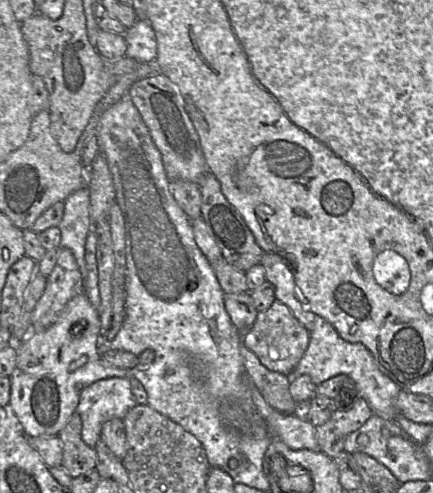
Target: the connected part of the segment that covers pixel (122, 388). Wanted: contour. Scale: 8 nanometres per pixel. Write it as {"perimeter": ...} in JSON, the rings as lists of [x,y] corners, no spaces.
{"perimeter":[[[127,377],[101,379],[83,388],[76,408],[82,421],[83,441],[95,448],[103,424],[112,418],[123,420],[137,404]]]}

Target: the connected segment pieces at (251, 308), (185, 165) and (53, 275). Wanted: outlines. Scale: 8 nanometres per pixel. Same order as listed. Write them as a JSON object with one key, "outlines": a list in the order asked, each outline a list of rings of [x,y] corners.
{"outlines":[[[[251,292],[224,294],[223,297],[225,310],[233,325],[243,337],[252,328],[258,314]]],[[[158,73],[134,82],[127,96],[139,111],[155,146],[162,155],[168,180],[200,183],[208,169],[199,135],[176,85],[167,76]]],[[[59,248],[56,265],[47,277],[43,295],[33,311],[31,331],[49,328],[68,302],[83,291],[83,277],[73,253],[67,248]]]]}

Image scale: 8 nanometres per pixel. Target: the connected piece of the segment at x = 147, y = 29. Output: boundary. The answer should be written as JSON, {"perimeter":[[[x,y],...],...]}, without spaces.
{"perimeter":[[[137,20],[124,33],[127,43],[126,55],[137,62],[153,62],[157,57],[157,39],[148,21]]]}

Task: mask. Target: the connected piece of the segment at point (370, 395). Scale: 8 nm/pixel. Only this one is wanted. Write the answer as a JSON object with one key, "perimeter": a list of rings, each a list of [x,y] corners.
{"perimeter":[[[317,315],[309,337],[306,352],[289,375],[291,378],[309,375],[312,382],[318,386],[334,376],[345,374],[353,380],[358,394],[369,404],[374,414],[386,420],[395,420],[399,415],[396,399],[401,388],[381,372],[373,355],[363,344],[345,341],[328,321]]]}

